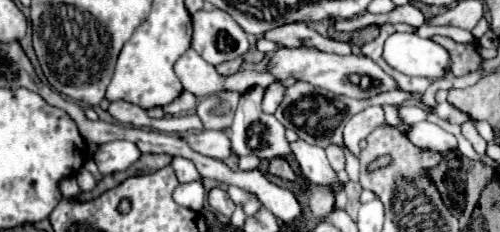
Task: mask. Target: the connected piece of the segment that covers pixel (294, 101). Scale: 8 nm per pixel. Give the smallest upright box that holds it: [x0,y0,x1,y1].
[276,82,414,148]

